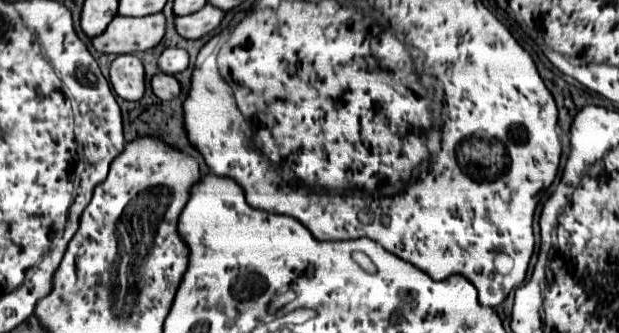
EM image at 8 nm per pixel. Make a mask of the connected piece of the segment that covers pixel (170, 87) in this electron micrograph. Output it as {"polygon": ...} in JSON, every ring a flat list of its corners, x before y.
{"polygon":[[158,73,158,75,152,77,152,91,160,99,176,99,180,95,182,87,180,87,180,81,174,75]]}

